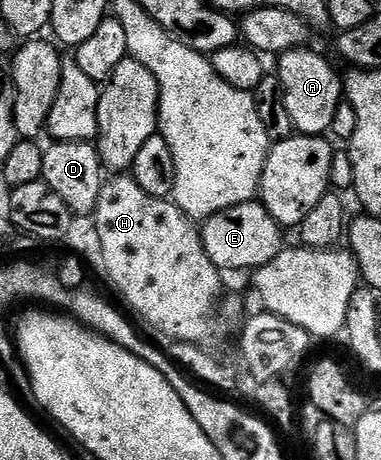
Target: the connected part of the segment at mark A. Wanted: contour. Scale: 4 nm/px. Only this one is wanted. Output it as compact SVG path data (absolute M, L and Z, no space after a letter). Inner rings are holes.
M310 48L288 50L277 59L275 77L281 81L283 88L283 104L287 104L287 116L291 116L294 131L301 136L325 136L330 133L332 120L335 118L336 108L343 101L343 78L333 71L333 66L321 54L316 54Z

